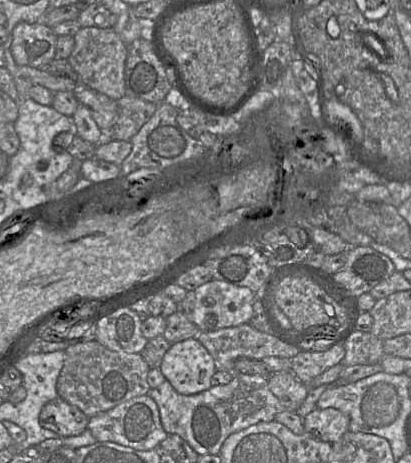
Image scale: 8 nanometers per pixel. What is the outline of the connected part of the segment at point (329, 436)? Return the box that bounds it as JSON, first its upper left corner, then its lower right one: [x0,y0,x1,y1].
[303,408,350,443]

